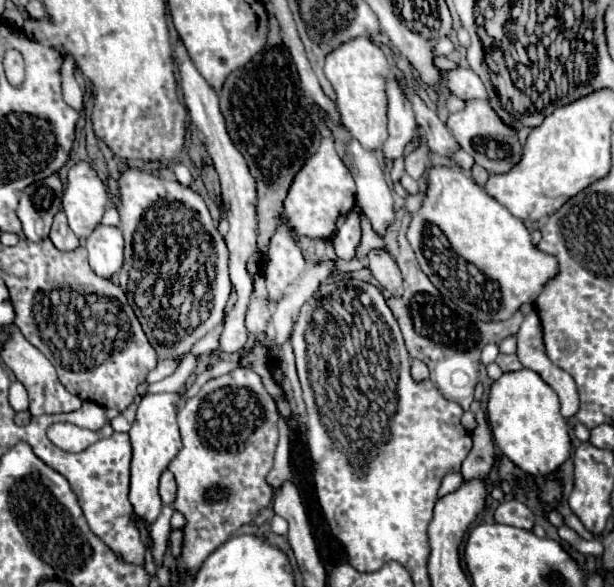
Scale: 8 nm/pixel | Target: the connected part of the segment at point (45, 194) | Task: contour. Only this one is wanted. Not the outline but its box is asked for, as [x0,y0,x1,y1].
[17,172,63,242]

